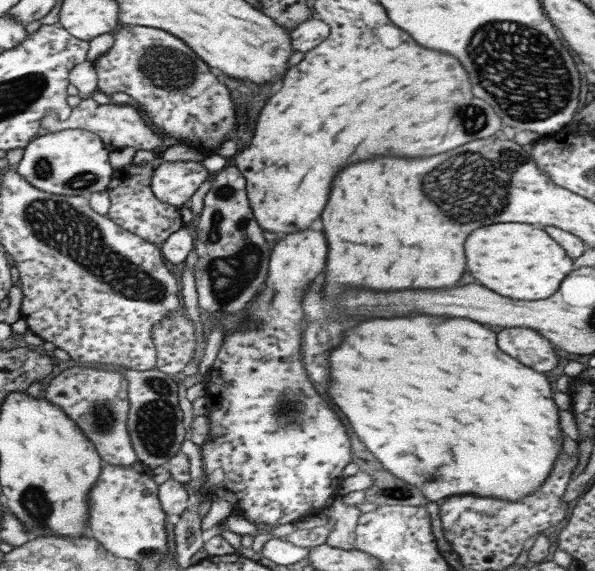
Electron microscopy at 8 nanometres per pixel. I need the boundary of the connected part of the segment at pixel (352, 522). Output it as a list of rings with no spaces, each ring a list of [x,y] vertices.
[[[333,499],[327,503],[327,515],[337,519],[327,535],[327,545],[351,551],[357,543],[356,529],[362,513],[355,506],[343,504],[343,499]]]

